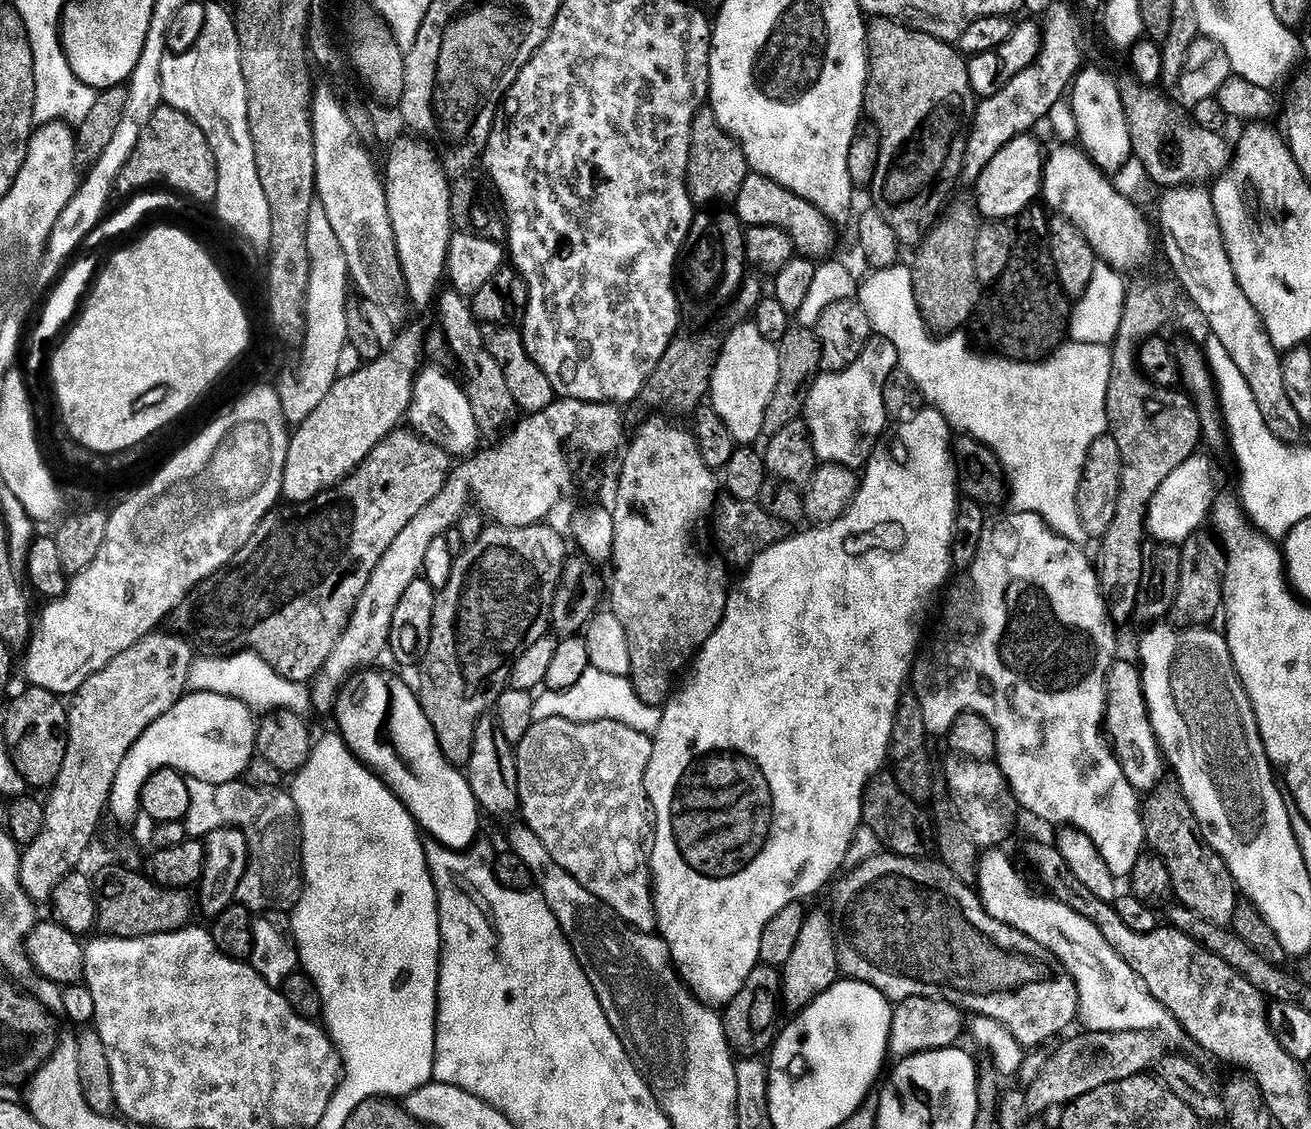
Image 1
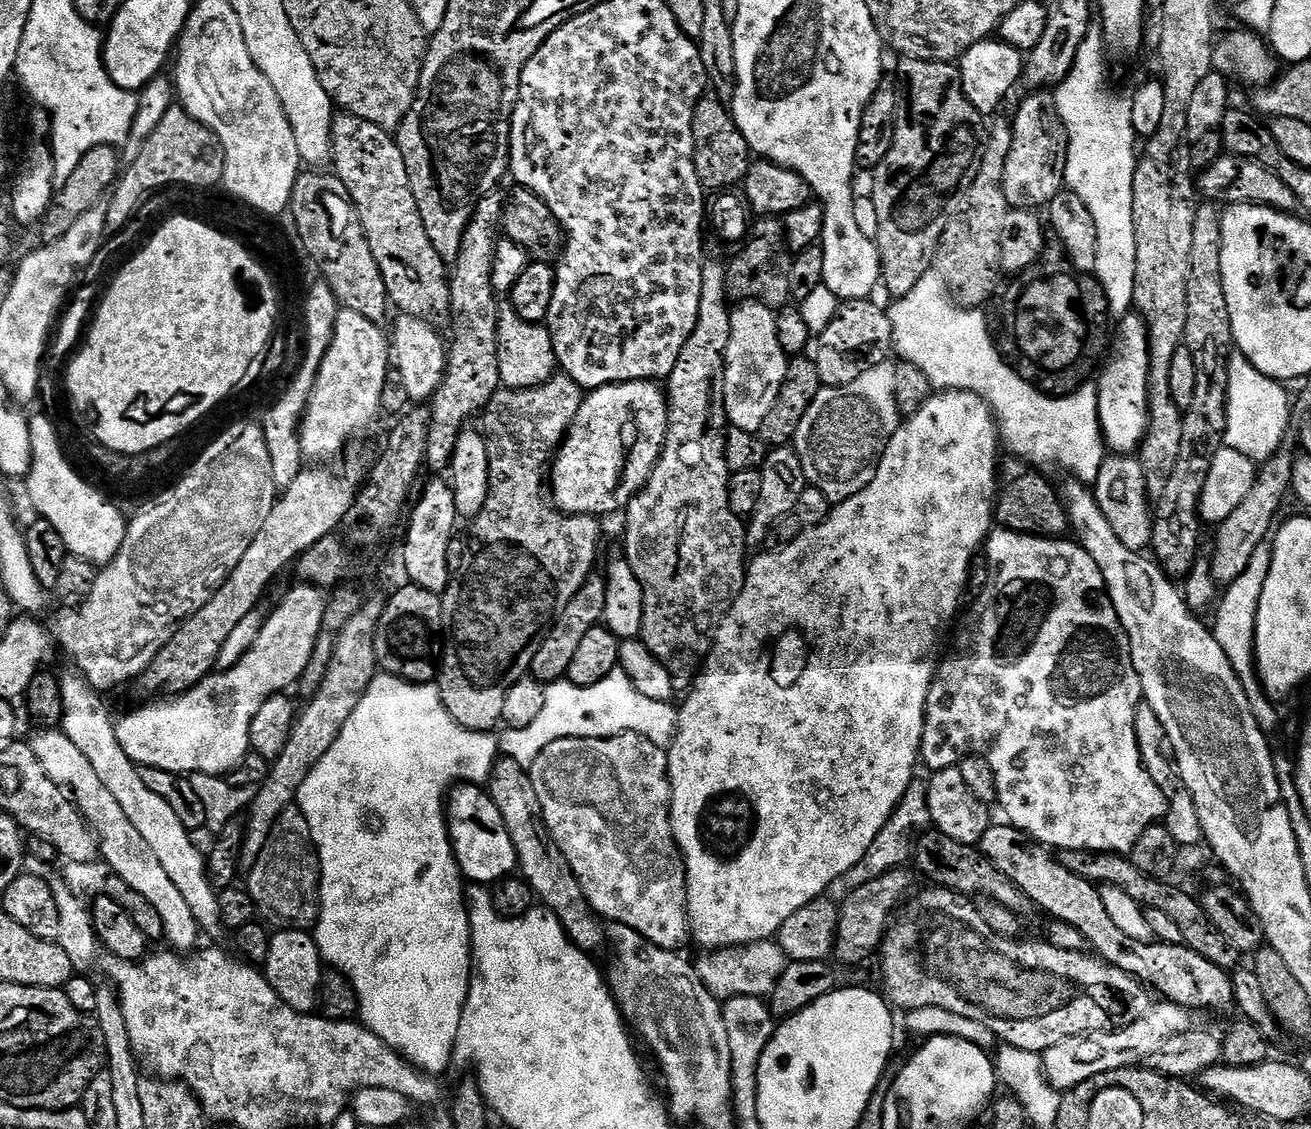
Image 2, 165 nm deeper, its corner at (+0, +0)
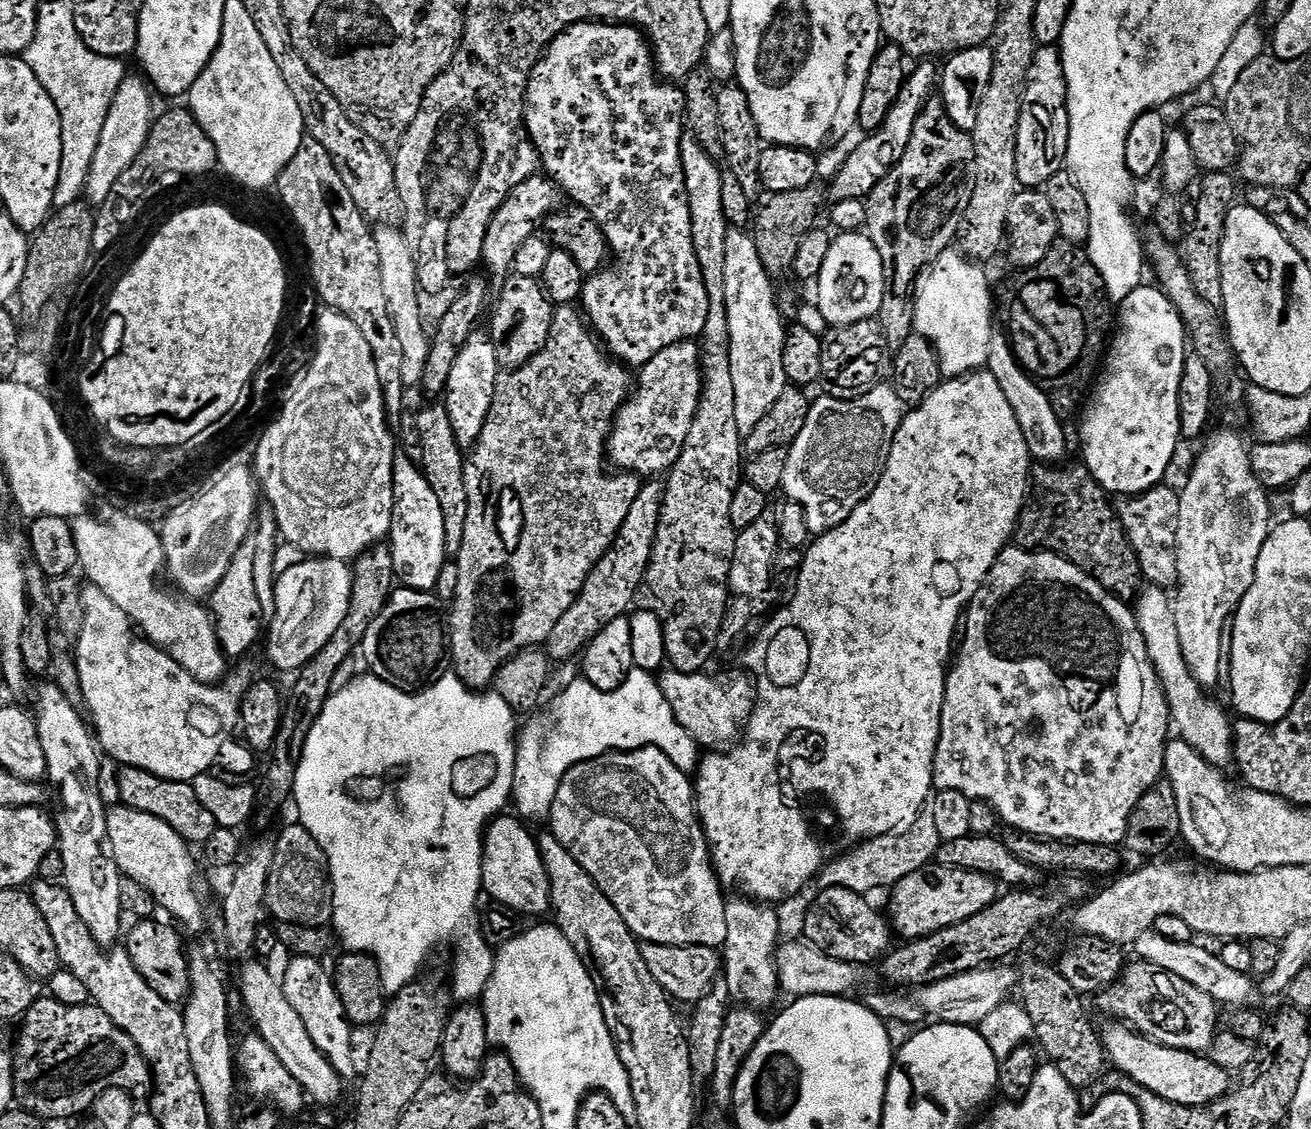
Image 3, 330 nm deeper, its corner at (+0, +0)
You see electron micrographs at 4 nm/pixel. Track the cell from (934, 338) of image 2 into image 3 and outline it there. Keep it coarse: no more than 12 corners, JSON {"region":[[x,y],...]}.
{"region":[[950,246],[914,293],[915,335],[948,378],[988,363],[994,300]]}

